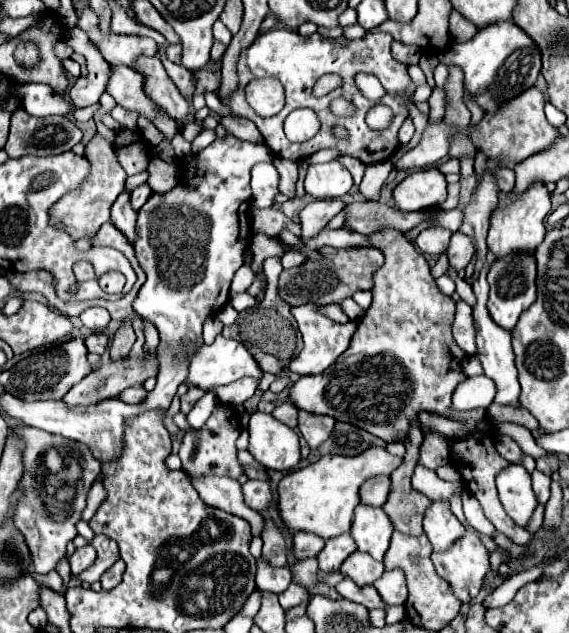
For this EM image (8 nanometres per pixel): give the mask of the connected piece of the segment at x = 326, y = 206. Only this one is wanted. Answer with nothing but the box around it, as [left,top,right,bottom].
[300,199,346,239]

